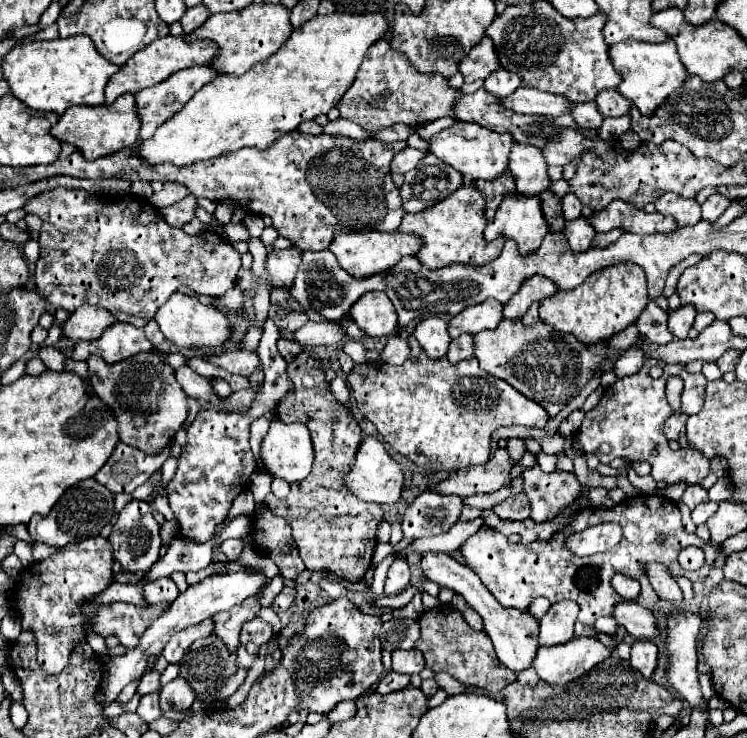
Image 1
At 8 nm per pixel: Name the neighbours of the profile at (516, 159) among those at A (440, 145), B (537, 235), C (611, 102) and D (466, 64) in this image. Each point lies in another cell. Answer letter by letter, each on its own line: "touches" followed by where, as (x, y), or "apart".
A: touches (509, 155)
B: touches (526, 194)
C: apart
D: apart

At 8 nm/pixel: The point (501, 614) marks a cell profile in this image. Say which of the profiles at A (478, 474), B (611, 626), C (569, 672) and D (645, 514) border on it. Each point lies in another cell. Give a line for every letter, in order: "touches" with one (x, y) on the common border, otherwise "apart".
A: apart
B: apart
C: touches (534, 656)
D: touches (492, 592)

